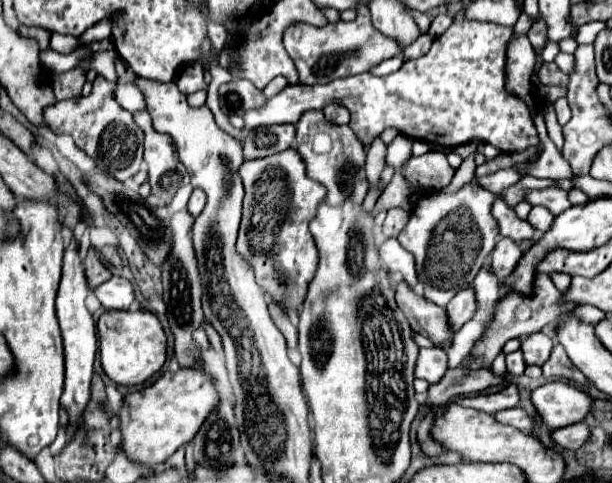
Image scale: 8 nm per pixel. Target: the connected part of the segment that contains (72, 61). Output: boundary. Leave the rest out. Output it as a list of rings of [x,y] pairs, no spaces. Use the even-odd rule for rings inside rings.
[[[82,46],[82,48],[74,50],[72,54],[66,54],[66,56],[54,52],[52,48],[46,48],[46,50],[40,52],[40,64],[42,64],[48,72],[52,72],[52,74],[56,74],[56,72],[66,72],[66,70],[74,68],[80,60],[86,60],[86,58],[88,58],[88,46]]]

